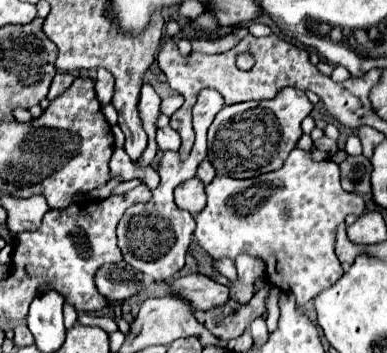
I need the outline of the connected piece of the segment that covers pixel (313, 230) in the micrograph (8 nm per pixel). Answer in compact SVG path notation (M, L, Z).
M293 148L279 170L247 180L215 176L205 192L207 206L197 214L197 244L211 258L235 260L239 254L249 254L263 260L267 282L295 294L297 306L307 304L343 276L335 256L337 226L349 214L361 216L365 200L341 188L337 162L329 158L317 162L309 150Z

